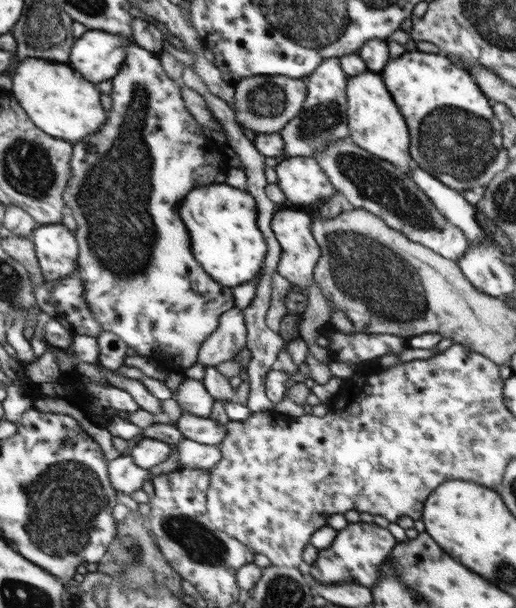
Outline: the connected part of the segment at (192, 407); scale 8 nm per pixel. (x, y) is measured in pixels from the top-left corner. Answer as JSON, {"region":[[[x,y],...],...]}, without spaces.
{"region":[[[184,379],[173,397],[182,411],[199,417],[209,417],[214,404],[214,397],[206,390],[202,381]]]}

